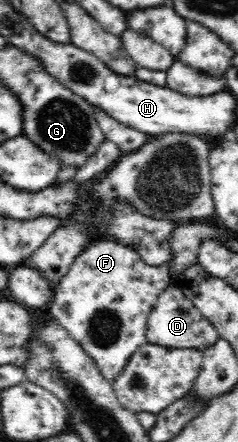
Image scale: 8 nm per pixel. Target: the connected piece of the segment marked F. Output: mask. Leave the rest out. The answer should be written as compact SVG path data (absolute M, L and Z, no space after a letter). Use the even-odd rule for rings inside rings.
M97 239L75 258L69 273L53 285L54 295L45 311L67 329L111 384L129 358L148 343L148 317L160 293L169 286L170 277L169 263L149 265L135 249Z

